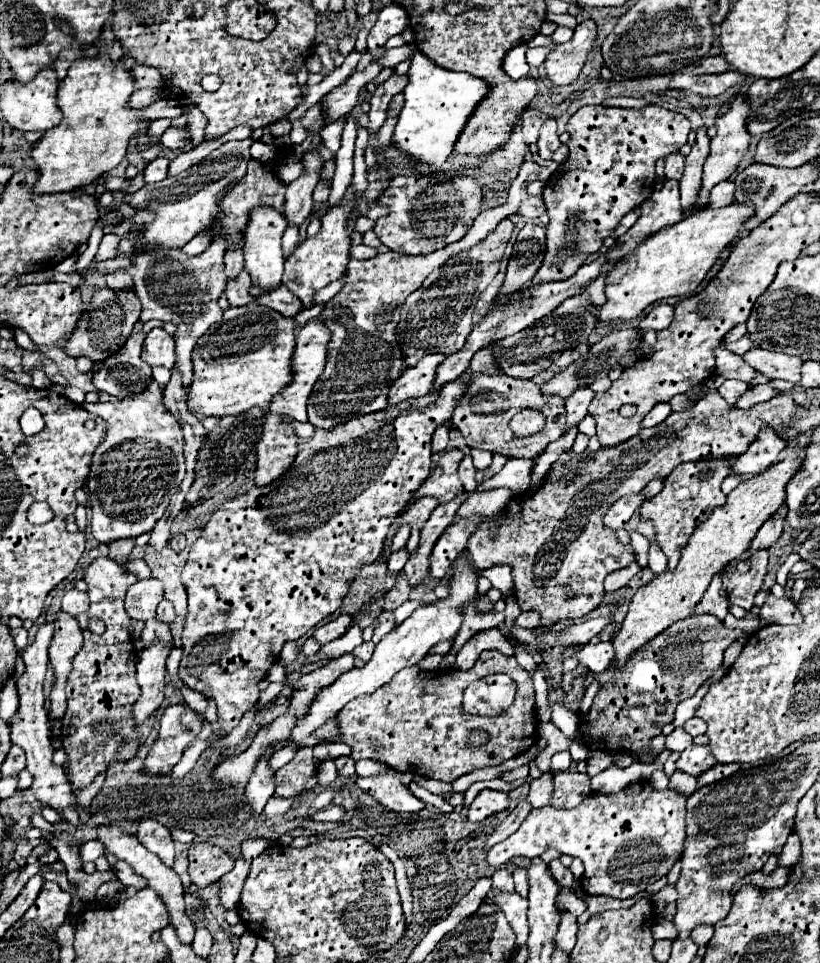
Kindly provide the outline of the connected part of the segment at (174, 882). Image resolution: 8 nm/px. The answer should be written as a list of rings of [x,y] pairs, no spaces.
[[[97,826],[97,834],[101,836],[101,842],[105,844],[105,850],[115,854],[119,860],[125,860],[127,864],[131,864],[131,868],[149,880],[149,888],[157,890],[157,894],[161,894],[161,898],[165,898],[165,906],[169,910],[169,920],[171,924],[175,926],[177,930],[177,936],[181,942],[185,944],[191,944],[195,936],[195,926],[191,924],[191,920],[187,918],[185,914],[185,902],[183,902],[183,886],[181,886],[181,880],[177,876],[177,872],[169,866],[165,866],[153,852],[147,852],[145,846],[135,838],[135,836],[129,836],[129,834],[123,834],[119,830],[119,826]]]

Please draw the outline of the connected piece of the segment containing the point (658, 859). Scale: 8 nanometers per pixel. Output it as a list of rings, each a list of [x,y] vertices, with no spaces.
[[[647,780],[629,784],[617,794],[591,794],[571,810],[553,806],[531,810],[521,828],[507,840],[495,844],[487,862],[501,866],[515,856],[535,858],[555,848],[561,854],[581,858],[585,872],[581,886],[589,896],[613,896],[619,900],[633,898],[643,892],[651,878],[667,876],[683,854],[685,834],[685,802],[687,796],[667,788],[655,790]]]

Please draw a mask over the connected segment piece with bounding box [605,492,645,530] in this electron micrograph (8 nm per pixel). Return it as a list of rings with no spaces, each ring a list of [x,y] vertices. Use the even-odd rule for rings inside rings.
[[[637,492],[637,494],[629,494],[629,496],[623,496],[619,498],[617,504],[613,504],[609,508],[609,512],[605,514],[605,526],[611,528],[611,530],[619,530],[623,528],[629,518],[633,516],[633,512],[645,502],[645,494],[643,492]]]

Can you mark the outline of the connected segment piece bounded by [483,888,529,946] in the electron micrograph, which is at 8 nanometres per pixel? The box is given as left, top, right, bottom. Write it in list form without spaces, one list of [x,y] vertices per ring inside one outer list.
[[[491,888],[485,898],[487,904],[495,904],[509,920],[509,924],[513,926],[515,934],[517,934],[517,946],[523,946],[527,942],[527,898],[521,898],[517,892],[505,892],[505,890],[497,890]]]

